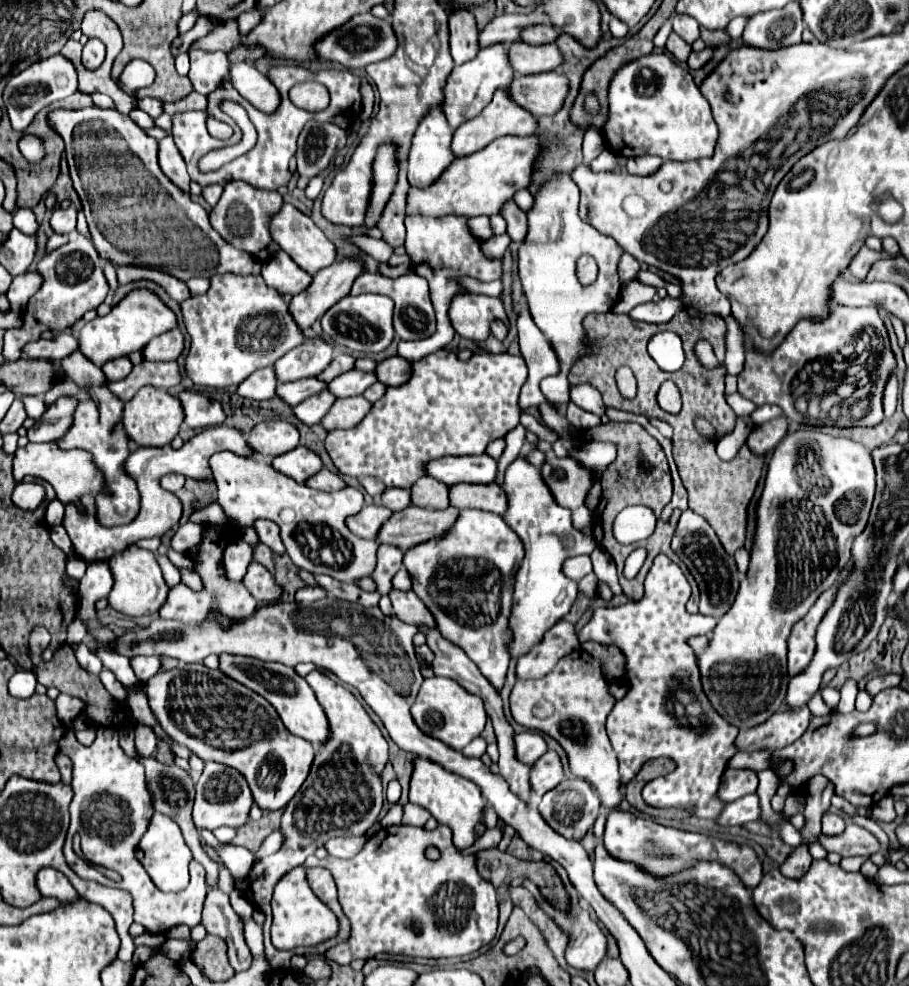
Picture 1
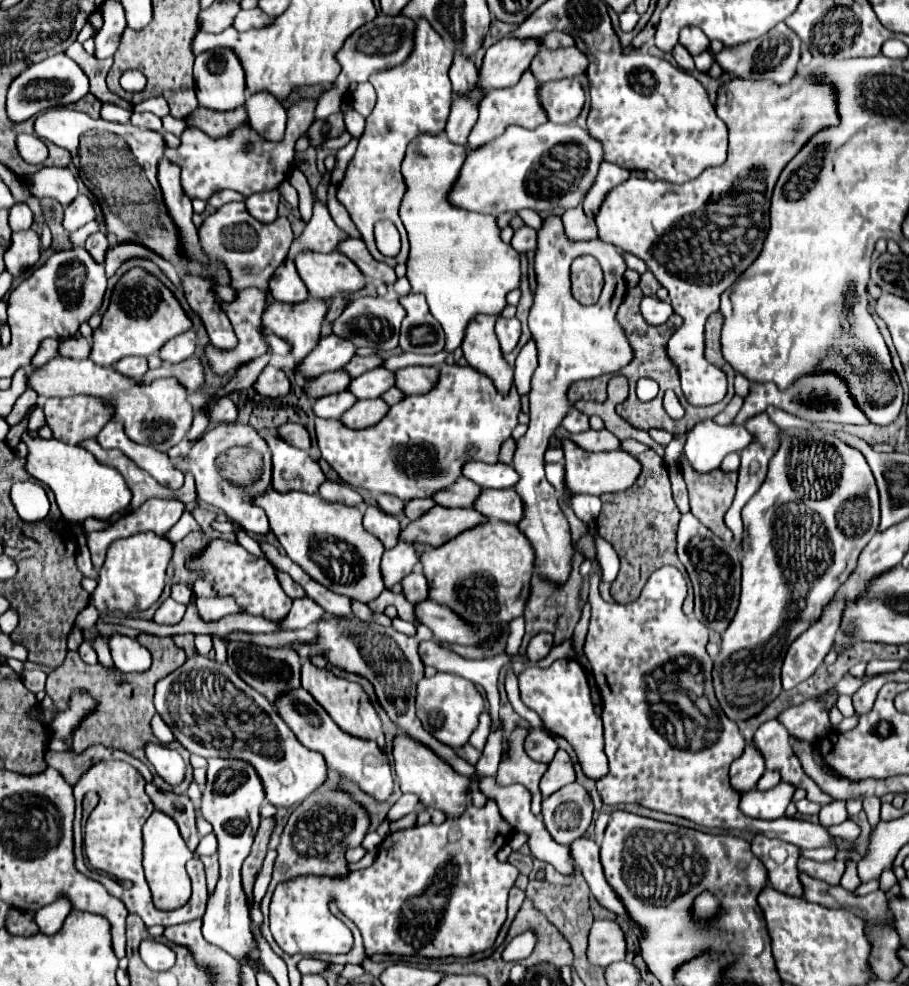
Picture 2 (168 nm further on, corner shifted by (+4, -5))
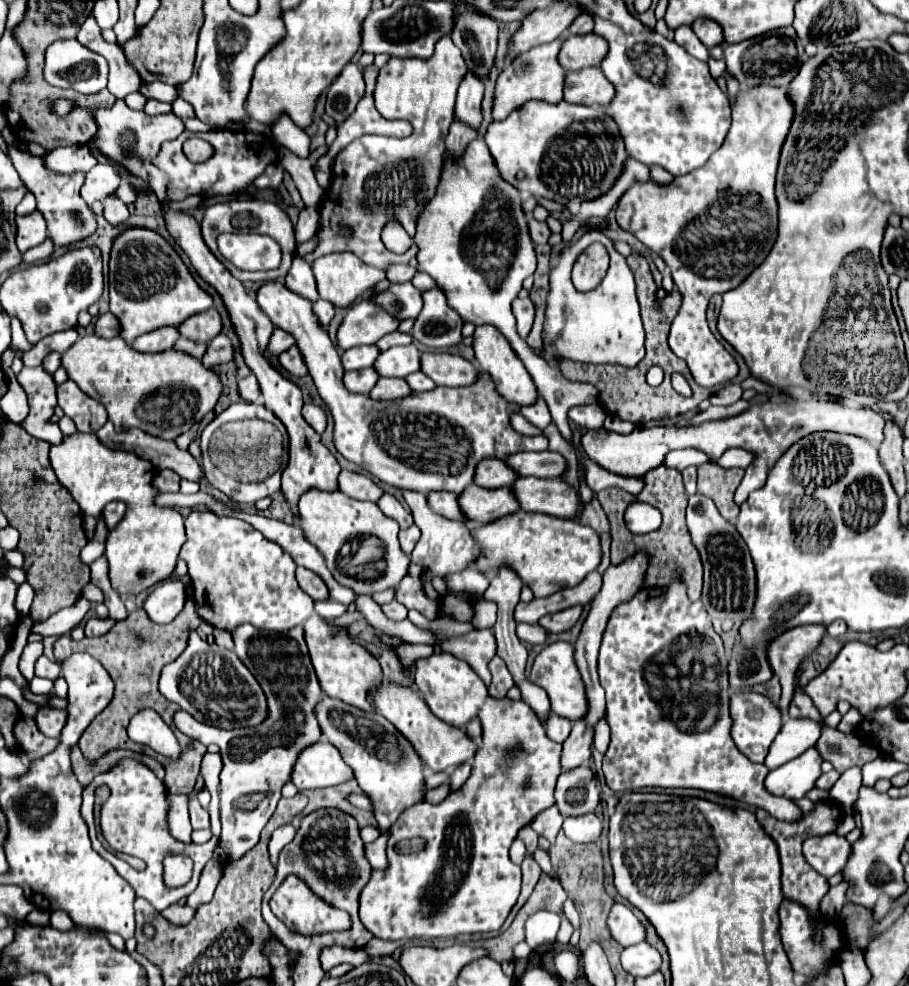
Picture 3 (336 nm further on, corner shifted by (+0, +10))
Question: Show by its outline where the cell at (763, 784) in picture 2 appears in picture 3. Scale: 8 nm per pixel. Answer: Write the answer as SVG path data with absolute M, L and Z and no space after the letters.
M839 711L831 713L829 717L823 717L821 721L813 719L787 719L771 743L769 755L765 759L765 765L769 769L777 769L779 765L799 757L803 751L813 747L821 735L821 727L837 727L841 721Z

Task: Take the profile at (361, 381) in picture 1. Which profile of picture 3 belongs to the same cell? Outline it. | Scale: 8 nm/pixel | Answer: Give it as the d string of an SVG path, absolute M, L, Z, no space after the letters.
M415 345L391 347L379 355L375 369L381 377L407 377L421 369L421 353Z

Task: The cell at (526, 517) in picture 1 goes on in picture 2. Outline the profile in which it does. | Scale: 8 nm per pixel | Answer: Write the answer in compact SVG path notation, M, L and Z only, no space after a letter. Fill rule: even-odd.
M547 216L543 220L543 226L537 230L537 248L535 248L535 264L533 266L535 266L537 288L533 292L533 306L529 310L529 330L533 334L537 350L539 350L539 368L535 370L535 376L533 376L533 382L531 382L531 392L529 392L529 398L531 398L529 430L521 440L517 440L517 450L515 450L515 456L513 456L513 468L519 474L519 482L515 484L515 492L519 494L519 498L523 502L523 518L519 520L517 526L525 534L525 538L531 540L531 546L535 550L535 562L533 562L535 574L539 574L543 580L551 582L553 586L565 586L565 582L569 580L571 570L573 570L575 550L573 550L573 540L571 540L571 532L569 532L569 522L567 522L567 518L565 518L565 514L559 506L557 492L545 478L543 454L549 448L549 438L553 436L555 428L561 426L561 420L571 410L571 402L567 398L569 386L577 380L583 380L583 378L617 374L627 362L631 362L631 356L633 356L631 346L627 344L627 338L623 336L623 330L615 320L615 312L617 312L617 308L623 302L623 296L627 292L627 284L625 284L625 278L623 278L627 264L625 264L617 246L603 242L603 240L597 240L597 238L595 240L571 240L565 234L561 218L559 216ZM581 254L595 254L595 258L601 262L601 268L603 268L603 274L605 274L605 286L601 290L599 300L593 306L583 306L571 296L569 266Z

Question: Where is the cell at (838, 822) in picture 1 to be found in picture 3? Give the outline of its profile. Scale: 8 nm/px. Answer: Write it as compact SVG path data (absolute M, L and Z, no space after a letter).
M851 767L831 787L829 797L831 797L831 801L839 801L839 805L843 805L843 809L849 809L855 803L859 787L861 787L861 767Z

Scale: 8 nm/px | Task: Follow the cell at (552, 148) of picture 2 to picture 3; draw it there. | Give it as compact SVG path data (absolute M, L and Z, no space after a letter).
M527 101L507 119L491 123L485 141L505 181L535 197L567 205L571 213L577 213L583 201L593 201L611 191L629 159L619 127L603 107L567 101L555 105Z

